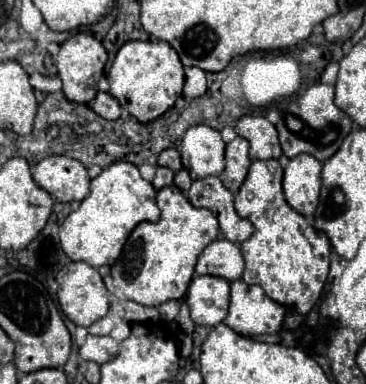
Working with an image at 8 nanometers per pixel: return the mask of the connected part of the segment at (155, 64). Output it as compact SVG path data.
M130 40L118 50L108 72L108 80L110 94L120 100L120 106L124 110L128 110L128 114L132 114L140 122L150 122L162 116L168 108L172 108L176 98L182 96L184 66L176 50L168 42Z

